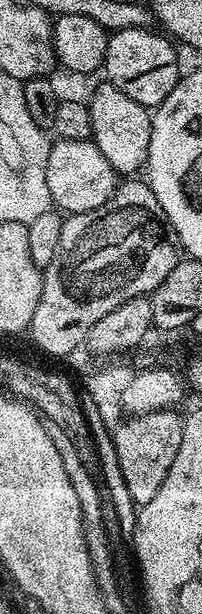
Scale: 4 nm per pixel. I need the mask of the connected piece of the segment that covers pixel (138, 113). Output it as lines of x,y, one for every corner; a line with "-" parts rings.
101,82
92,92
92,100
87,101
92,123
92,141
102,150
102,158
110,162
110,166
118,174
136,174
148,162
150,150
150,134
152,133
153,113
143,108
134,98
122,94
118,86

